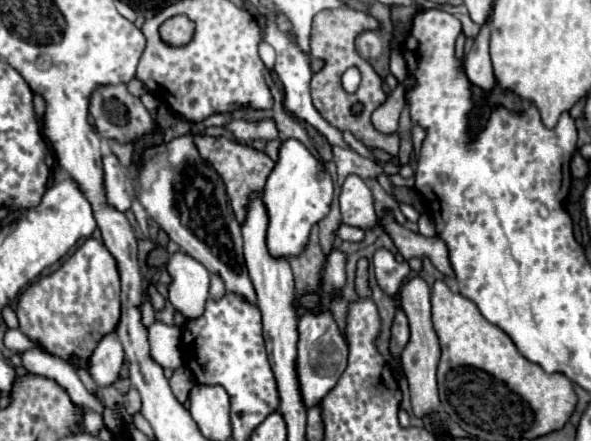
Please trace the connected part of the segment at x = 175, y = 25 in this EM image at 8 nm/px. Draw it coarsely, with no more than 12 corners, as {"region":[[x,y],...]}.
{"region":[[187,17],[163,23],[161,37],[171,45],[185,45],[193,37]]}

